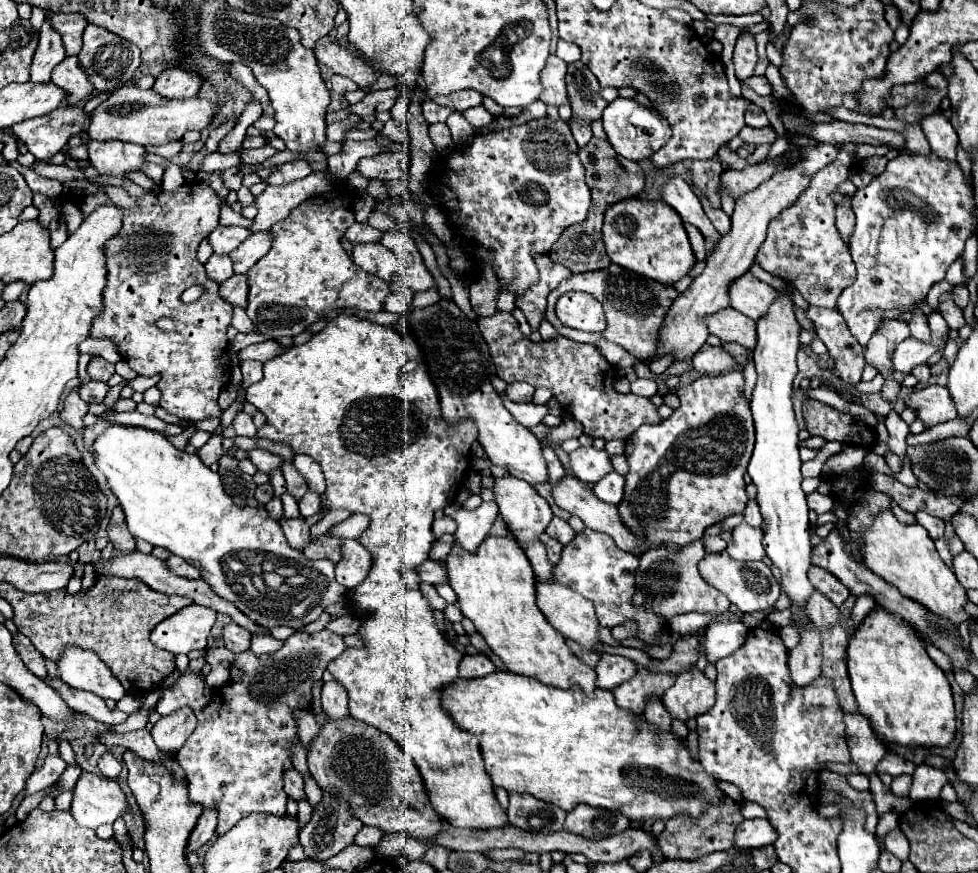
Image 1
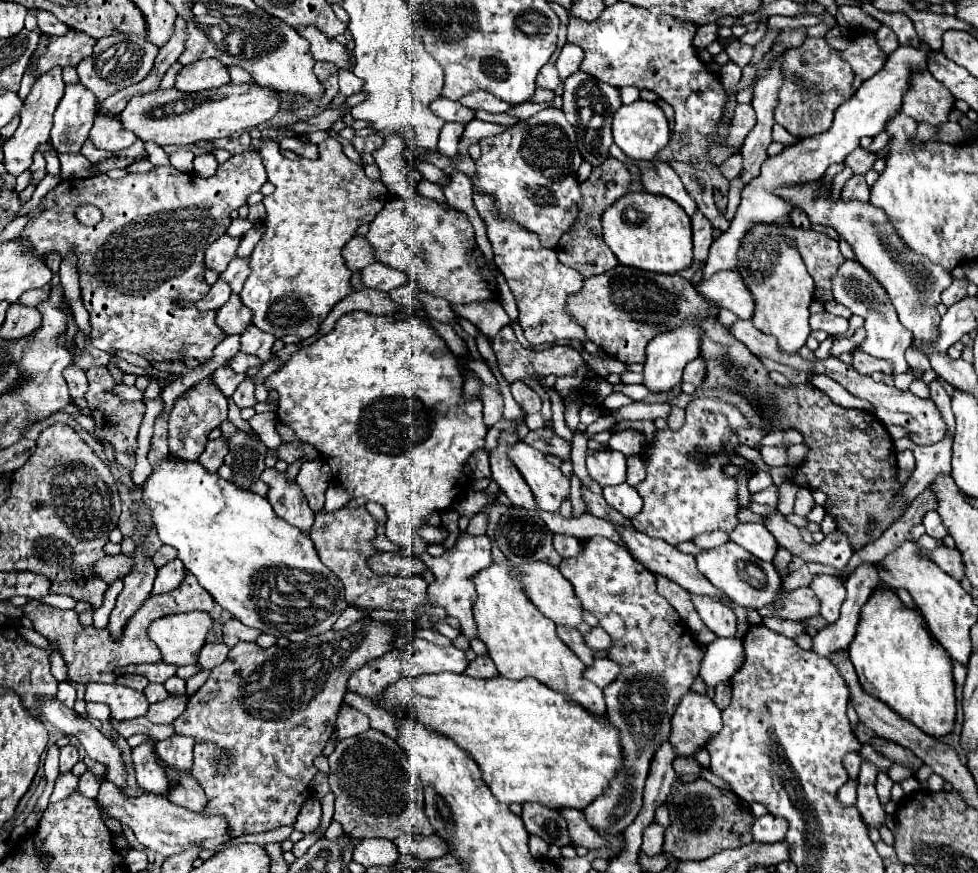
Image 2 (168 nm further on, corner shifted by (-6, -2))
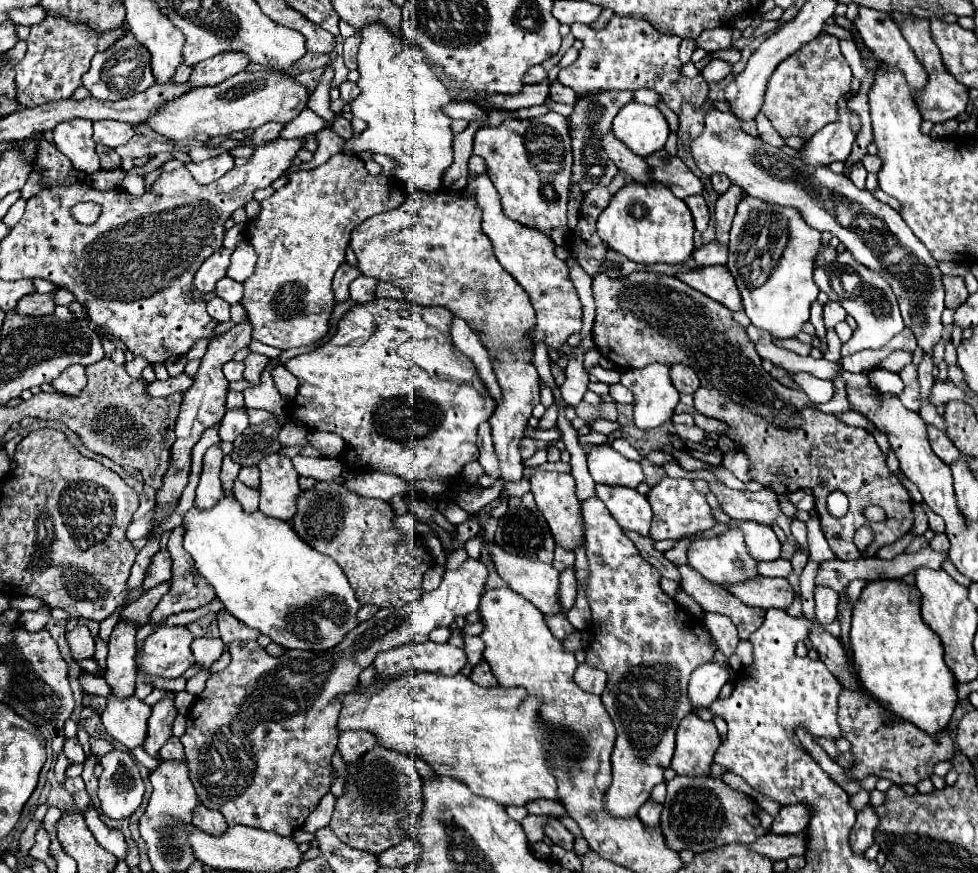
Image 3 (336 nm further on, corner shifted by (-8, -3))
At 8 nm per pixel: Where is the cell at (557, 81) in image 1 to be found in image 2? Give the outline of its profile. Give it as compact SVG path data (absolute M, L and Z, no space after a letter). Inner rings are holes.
M545 64L545 68L541 68L539 76L537 76L537 86L539 88L547 88L547 90L557 90L561 84L561 78L559 78L559 72L555 68L555 64Z

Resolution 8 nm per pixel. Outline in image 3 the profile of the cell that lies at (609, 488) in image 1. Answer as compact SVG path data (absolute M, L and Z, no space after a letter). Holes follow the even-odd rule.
M595 485L595 495L605 503L611 517L619 523L619 527L635 531L643 537L649 535L651 507L649 501L637 489Z

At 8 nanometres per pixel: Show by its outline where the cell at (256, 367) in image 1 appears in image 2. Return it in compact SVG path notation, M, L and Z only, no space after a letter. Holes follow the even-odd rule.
M253 376L245 378L245 380L237 386L237 390L235 390L235 394L233 394L233 400L235 400L235 404L237 404L239 408L255 406L255 404L257 404L257 400L255 400L255 378L253 378Z

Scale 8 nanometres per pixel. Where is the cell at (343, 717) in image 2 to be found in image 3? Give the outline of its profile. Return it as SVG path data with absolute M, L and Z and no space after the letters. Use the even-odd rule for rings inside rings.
M363 731L339 733L339 745L337 745L337 749L341 753L341 759L347 765L357 763L373 747L375 747L375 737L371 737L371 733L363 733Z

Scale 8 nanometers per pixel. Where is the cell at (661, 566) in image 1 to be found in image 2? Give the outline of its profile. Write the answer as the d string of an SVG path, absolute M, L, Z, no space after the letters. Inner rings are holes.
M691 594L691 602L711 632L715 632L717 636L735 636L737 616L733 614L731 606L717 600L715 596L699 594Z

